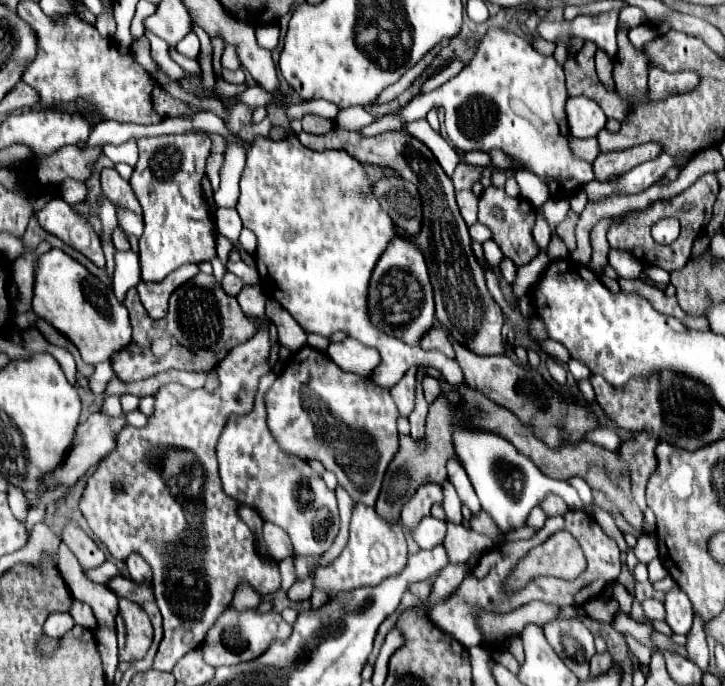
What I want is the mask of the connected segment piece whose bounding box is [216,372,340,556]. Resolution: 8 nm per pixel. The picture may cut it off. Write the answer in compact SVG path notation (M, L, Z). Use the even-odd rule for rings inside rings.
M274 374L264 376L260 392L254 402L254 410L246 416L232 416L218 440L216 454L220 464L220 478L224 484L224 492L242 504L250 504L262 516L262 520L272 522L288 532L294 552L298 556L320 556L324 554L340 528L338 520L338 504L332 490L326 488L324 480L314 474L314 470L296 458L286 456L270 430L266 428L266 406L264 394L272 386ZM306 484L312 490L312 504L306 510Z

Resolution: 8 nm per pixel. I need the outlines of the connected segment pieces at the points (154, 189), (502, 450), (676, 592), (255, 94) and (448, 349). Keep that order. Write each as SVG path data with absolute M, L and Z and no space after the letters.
M184 132L138 138L136 144L140 158L132 174L132 190L144 210L144 234L140 238L142 280L160 282L180 266L210 262L216 254L214 222L200 190L212 142L208 134Z
M460 428L452 430L452 442L456 448L458 458L462 460L462 466L480 498L482 508L494 518L498 528L506 534L512 526L522 526L526 522L526 516L538 502L554 490L560 490L560 496L568 504L570 510L584 510L582 500L578 498L578 492L564 480L550 478L544 474L530 458L526 458L522 452L514 448L512 442L506 438L492 434L488 430L470 430Z
M674 586L666 594L664 606L666 606L666 622L670 624L670 628L676 634L688 634L694 620L694 610L688 596L684 596L684 592L678 586Z
M260 84L248 88L244 94L240 94L235 97L237 103L248 104L252 108L258 108L258 106L268 106L272 102L276 102L274 96L270 96Z
M434 322L434 326L422 336L420 346L422 346L424 350L436 348L436 350L444 352L448 358L456 358L456 352L454 352L454 348L452 348L452 342L450 342L450 338L448 338L448 332L446 332L442 326L438 326L438 322Z

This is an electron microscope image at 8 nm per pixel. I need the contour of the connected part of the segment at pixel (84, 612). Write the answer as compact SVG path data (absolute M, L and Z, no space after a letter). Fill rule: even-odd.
M72 600L70 608L68 608L68 614L70 614L70 616L74 618L74 622L76 622L78 626L82 626L82 628L90 628L90 630L92 630L92 624L96 624L92 610L90 610L88 604L84 604L84 602Z

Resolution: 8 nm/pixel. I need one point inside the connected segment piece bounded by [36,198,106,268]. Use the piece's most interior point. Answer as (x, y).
(57, 218)

